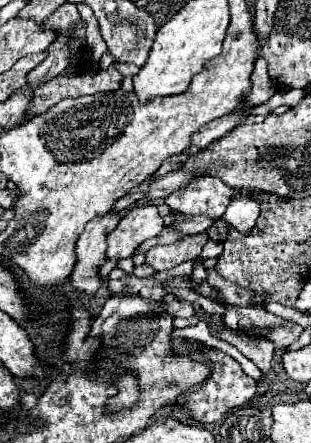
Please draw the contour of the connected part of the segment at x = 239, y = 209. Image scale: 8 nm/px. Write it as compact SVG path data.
M238 193L230 203L230 207L226 209L226 213L222 215L222 219L236 231L250 233L258 219L258 213L260 213L260 205L256 201L246 199L246 195Z

